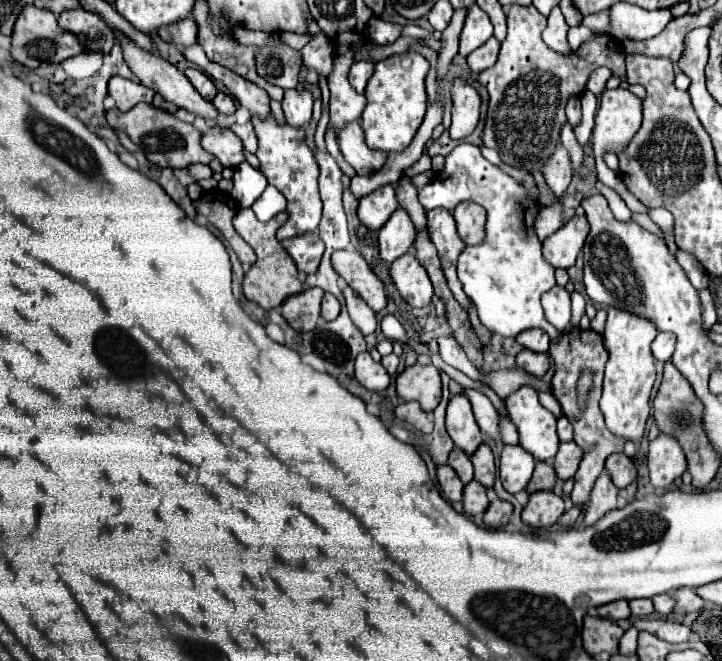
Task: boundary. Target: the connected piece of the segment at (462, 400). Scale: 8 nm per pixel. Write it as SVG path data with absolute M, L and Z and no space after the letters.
M456 395L450 399L446 409L446 429L452 441L466 451L466 455L472 455L484 441L466 395Z

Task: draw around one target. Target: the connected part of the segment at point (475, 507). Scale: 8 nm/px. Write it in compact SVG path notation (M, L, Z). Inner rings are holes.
M470 481L470 483L464 487L462 503L464 503L466 515L478 515L478 513L484 513L486 507L488 507L486 487L482 487L478 481Z

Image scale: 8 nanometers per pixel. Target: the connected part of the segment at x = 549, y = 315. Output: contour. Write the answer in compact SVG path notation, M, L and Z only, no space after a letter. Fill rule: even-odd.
M552 287L542 295L542 307L546 319L558 329L564 331L570 323L570 293L564 287Z

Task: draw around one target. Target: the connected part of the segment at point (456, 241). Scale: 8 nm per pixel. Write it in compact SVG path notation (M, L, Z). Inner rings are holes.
M442 207L428 211L428 231L430 231L432 243L438 249L438 257L442 261L442 269L444 269L444 275L448 279L448 287L450 287L452 295L456 297L456 301L462 307L468 307L470 299L464 293L464 289L460 287L460 281L456 277L456 261L458 261L460 251L466 245L456 233L456 223L454 223L452 213L442 209Z

